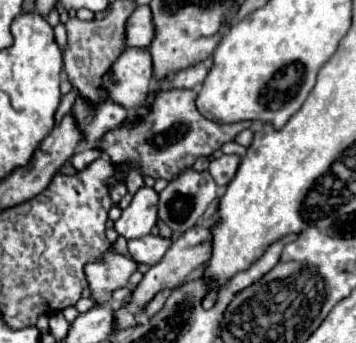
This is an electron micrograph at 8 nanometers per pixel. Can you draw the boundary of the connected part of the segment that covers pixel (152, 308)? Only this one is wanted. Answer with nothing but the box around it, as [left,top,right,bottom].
[144,288,172,316]

